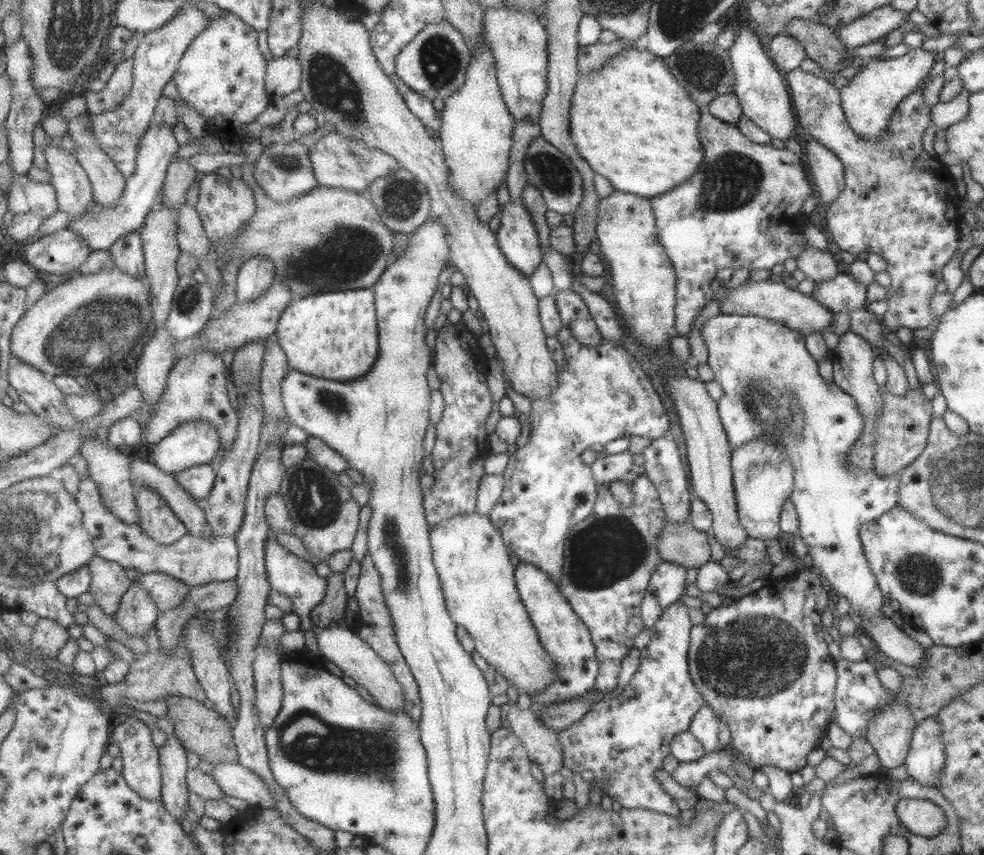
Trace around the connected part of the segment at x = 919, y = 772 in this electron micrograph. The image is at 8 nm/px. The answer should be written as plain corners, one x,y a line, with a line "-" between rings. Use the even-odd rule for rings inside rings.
927,717
913,729
903,764
909,777
921,786
937,787
945,762
937,718

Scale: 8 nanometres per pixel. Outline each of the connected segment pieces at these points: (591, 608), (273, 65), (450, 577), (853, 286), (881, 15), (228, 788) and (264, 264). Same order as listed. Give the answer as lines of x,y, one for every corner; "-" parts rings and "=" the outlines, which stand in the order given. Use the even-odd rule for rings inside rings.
625,450
617,454
605,454
600,452
590,465
592,478
596,484
596,502
593,505
589,518
573,527
572,534
565,545
565,566
561,583
558,583
565,598
569,598
569,604
573,606
576,614
584,620
584,624
591,631
593,646
596,647
599,672
597,673
596,687
606,694
615,688
617,672
623,656
633,646
633,638
637,632
641,632
641,620
639,620
639,604
643,601
645,589
652,576
655,567
662,561
657,552
657,537
661,533
661,527
665,524
667,516
661,508
657,490
647,479
642,466
632,462
632,454
-
614,481
627,483
633,490
633,503
629,507
621,507
613,495
610,484
=
287,55
269,60
265,85
275,101
291,95
295,90
300,90
303,82
301,72
303,65
299,62
299,57
=
461,513
443,520
431,529
430,538
434,550
434,561
444,586
449,613
458,626
464,626
475,639
476,652
493,666
519,693
533,696
543,691
559,675
557,662
545,650
539,632
533,625
526,610
516,581
516,566
511,562
511,554
500,530
489,515
=
842,271
831,280
819,280
811,297
833,314
849,309
865,309
866,286
=
889,5
873,9
868,14
855,18
853,22
833,29
837,39
847,48
863,46
875,42
881,36
897,28
899,24
907,21
908,12
893,9
=
239,761
215,765
212,775
227,795
245,800
249,806
276,810
277,798
269,790
265,780
=
255,256
241,264
241,272
237,276
238,302
249,304
259,300
271,289
275,276
275,264
265,256

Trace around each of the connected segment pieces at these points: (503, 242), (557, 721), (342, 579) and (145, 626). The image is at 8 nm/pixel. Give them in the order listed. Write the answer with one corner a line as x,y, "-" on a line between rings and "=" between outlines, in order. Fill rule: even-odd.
510,199
502,209
498,238
505,257
529,278
544,262
537,225
522,199
=
581,694
573,696
567,702
549,706
543,714
539,714
539,720
545,722
545,725
557,729
568,729
573,723
578,723
587,715
591,705
595,705
598,700
592,700
593,694
=
334,572
326,577
327,596
318,604
312,613
312,623
319,629
332,627
343,622
347,610
346,572
=
138,578
124,594
120,609
114,618
116,624
129,636
144,636
151,628
156,627
162,612
149,590
141,586
141,580

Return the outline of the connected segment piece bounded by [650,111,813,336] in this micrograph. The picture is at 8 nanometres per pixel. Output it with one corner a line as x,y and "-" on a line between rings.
705,111
700,113
697,123
697,139
703,148
703,159
697,170
685,182
650,198
655,234
675,272
673,331
678,336
690,332
699,310
713,297
710,282
715,278
716,270
723,267
732,270
770,270
775,264
783,264
786,258
797,260
799,251
809,245
804,237
805,218
801,216
799,208
811,196
813,184
809,184
807,174
803,172
803,166
795,154
784,146
775,148
771,144
753,143
735,125
721,122

